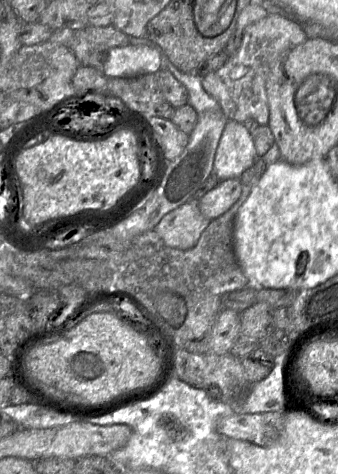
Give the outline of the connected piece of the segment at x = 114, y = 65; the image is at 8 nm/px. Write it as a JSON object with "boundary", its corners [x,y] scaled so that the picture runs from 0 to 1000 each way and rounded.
{"boundary":[[[385,91],[320,108],[302,152],[320,162],[393,165],[459,156],[476,143],[476,108],[462,95]]]}

